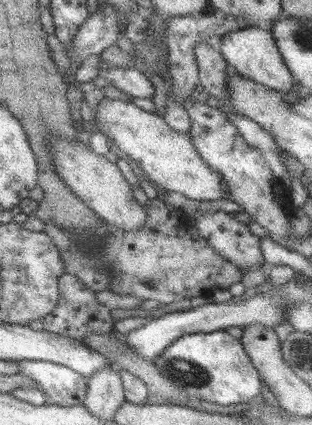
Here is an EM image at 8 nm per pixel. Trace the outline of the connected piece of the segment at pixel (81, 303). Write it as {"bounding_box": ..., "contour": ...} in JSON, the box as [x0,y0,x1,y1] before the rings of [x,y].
{"bounding_box":[41,273,113,344],"contour":[[[62,273],[57,282],[58,298],[55,307],[41,318],[42,330],[68,336],[84,344],[84,336],[88,332],[108,333],[113,327],[113,319],[107,307],[100,305],[94,297],[95,291],[86,288],[75,276]]]}

